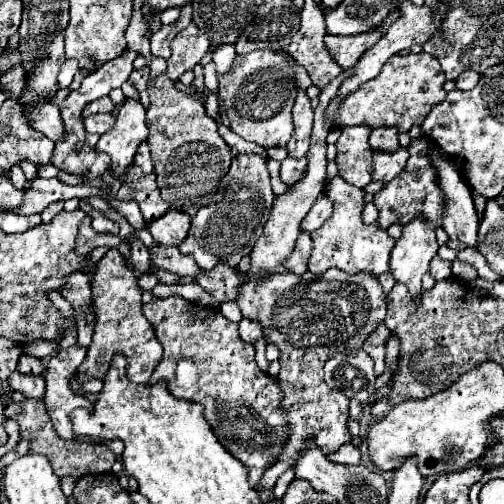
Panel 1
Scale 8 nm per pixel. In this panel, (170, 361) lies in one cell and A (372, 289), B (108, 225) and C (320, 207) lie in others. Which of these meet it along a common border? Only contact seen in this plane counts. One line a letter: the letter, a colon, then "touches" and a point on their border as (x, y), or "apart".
A: touches (289, 430)
B: apart
C: apart

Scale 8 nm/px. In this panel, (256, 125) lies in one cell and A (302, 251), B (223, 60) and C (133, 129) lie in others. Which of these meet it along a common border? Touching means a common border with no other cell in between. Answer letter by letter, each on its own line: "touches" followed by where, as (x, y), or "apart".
A: apart
B: touches (229, 69)
C: apart

